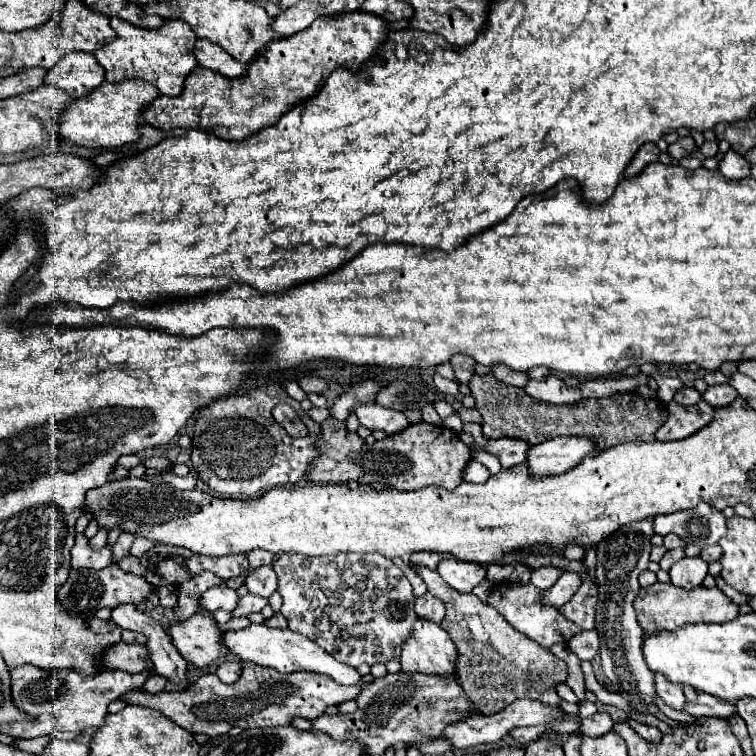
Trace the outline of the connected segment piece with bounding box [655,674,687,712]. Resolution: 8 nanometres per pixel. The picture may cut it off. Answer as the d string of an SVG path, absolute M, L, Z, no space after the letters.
M657 674L657 676L655 676L655 688L657 688L659 698L661 698L667 706L671 706L671 708L677 710L677 712L685 712L687 698L685 698L681 686L671 684L671 682L665 680L661 674Z

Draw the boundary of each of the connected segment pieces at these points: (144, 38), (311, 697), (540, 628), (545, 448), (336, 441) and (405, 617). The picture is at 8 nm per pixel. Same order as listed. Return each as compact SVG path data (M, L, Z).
M111 18L111 28L117 32L117 38L97 50L95 58L105 68L107 82L121 82L125 78L141 78L153 84L165 96L179 96L183 90L185 78L197 66L193 56L193 46L197 36L191 26L181 20L165 20L157 30L141 30L121 18Z
M243 662L243 674L235 684L223 684L215 674L203 674L189 690L179 692L159 692L149 694L145 690L129 692L121 696L125 704L145 706L159 710L169 716L175 724L189 730L191 734L207 734L209 738L217 738L227 734L233 726L241 728L271 728L271 726L289 726L293 718L313 720L325 712L329 706L339 706L341 702L357 698L359 688L339 686L329 676L313 674L313 672L295 672L281 674L277 670L269 670L265 666L257 666L253 662Z
M503 582L503 584L495 584L493 592L487 600L489 606L493 606L501 616L505 616L505 620L519 630L521 634L525 634L527 638L535 640L537 644L541 644L543 648L551 648L557 642L567 642L571 636L575 636L577 632L581 632L581 628L569 620L565 620L557 608L551 606L543 606L539 602L539 594L541 590L537 590L531 584L511 584L511 582Z
M553 438L553 440L541 442L541 446L531 446L525 464L533 478L549 478L549 476L567 472L569 468L577 466L581 462L581 458L585 458L593 452L597 452L597 450L593 448L593 442L589 438Z
M327 418L321 424L321 442L317 442L317 446L321 446L321 454L309 468L309 474L305 474L305 482L311 484L345 484L357 480L359 484L381 482L397 490L417 490L431 484L453 490L463 482L463 468L471 460L469 446L465 446L453 430L425 422L411 424L403 432L387 436L367 448L363 438L345 428L345 422Z
M353 552L325 558L281 554L273 568L279 580L277 592L283 596L281 614L289 630L305 634L333 658L355 668L401 658L401 646L413 634L413 622L419 616L413 610L415 596L409 580L389 558Z

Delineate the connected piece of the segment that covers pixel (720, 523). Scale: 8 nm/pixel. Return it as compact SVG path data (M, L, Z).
M705 502L691 510L657 516L653 528L661 536L677 534L679 538L685 538L687 544L695 544L699 548L717 544L727 534L723 512Z

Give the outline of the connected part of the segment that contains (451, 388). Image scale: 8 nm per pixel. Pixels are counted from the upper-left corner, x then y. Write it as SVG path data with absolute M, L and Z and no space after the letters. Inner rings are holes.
M435 374L433 376L433 382L435 382L435 386L437 386L437 390L439 392L443 392L443 394L447 394L447 396L455 396L459 390L457 390L457 382L453 382L453 380L445 380L445 378L441 378L439 374Z

